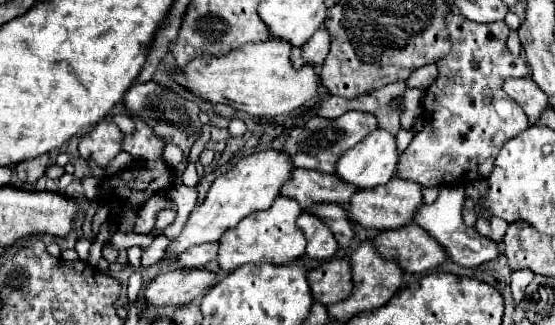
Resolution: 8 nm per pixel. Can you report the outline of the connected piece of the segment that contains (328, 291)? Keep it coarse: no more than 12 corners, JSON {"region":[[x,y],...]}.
{"region":[[331,258],[309,272],[313,300],[353,294],[351,262]]}

